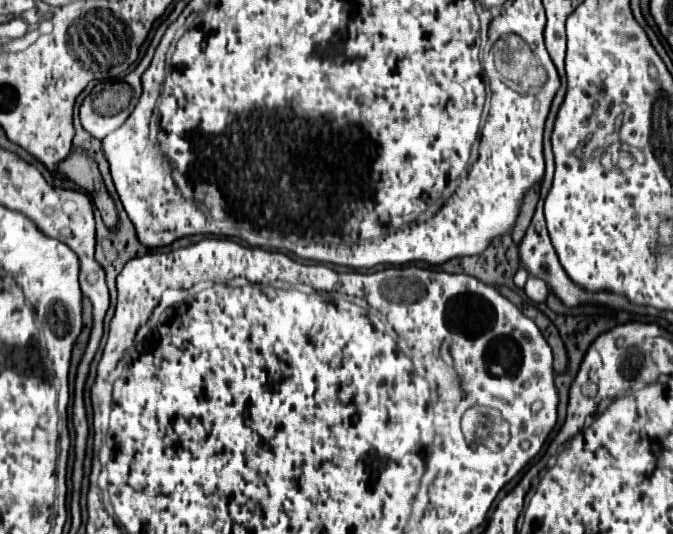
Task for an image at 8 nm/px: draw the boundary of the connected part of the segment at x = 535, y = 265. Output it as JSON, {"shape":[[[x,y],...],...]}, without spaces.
{"shape":[[[548,157],[548,165],[546,165],[546,175],[544,175],[544,183],[542,183],[542,197],[540,197],[540,203],[536,207],[536,213],[534,213],[534,219],[526,231],[526,237],[522,239],[520,243],[520,263],[528,269],[528,273],[532,277],[538,277],[542,279],[554,293],[556,297],[562,299],[564,305],[568,307],[574,307],[578,303],[604,303],[608,307],[624,307],[624,299],[616,299],[616,295],[612,295],[610,291],[600,291],[600,293],[592,293],[592,291],[582,291],[582,287],[574,287],[576,283],[572,283],[568,279],[568,275],[564,275],[564,269],[560,267],[560,261],[556,259],[556,251],[550,243],[550,237],[548,237],[548,231],[546,231],[546,221],[544,221],[544,213],[542,213],[542,201],[544,201],[544,195],[550,191],[550,185],[552,185],[552,175],[554,175],[554,165],[552,165],[552,159]]]}

